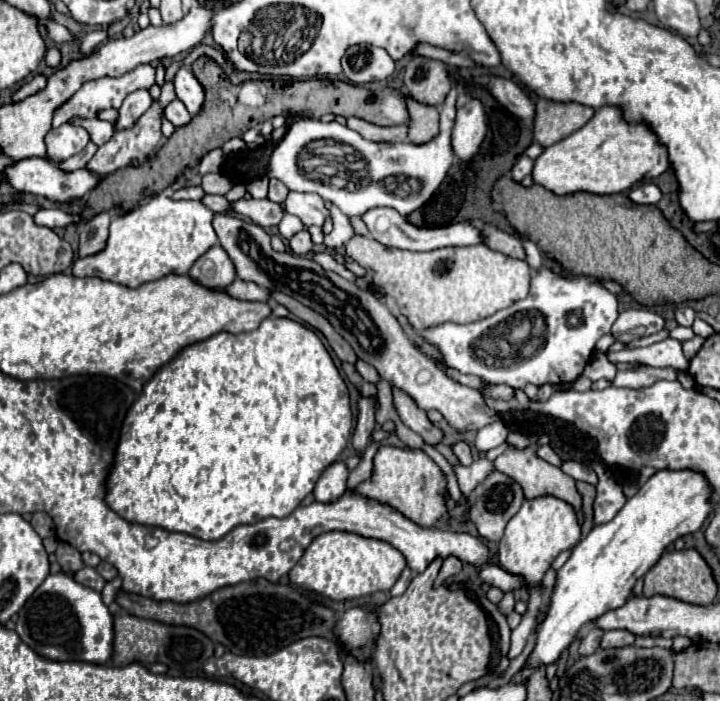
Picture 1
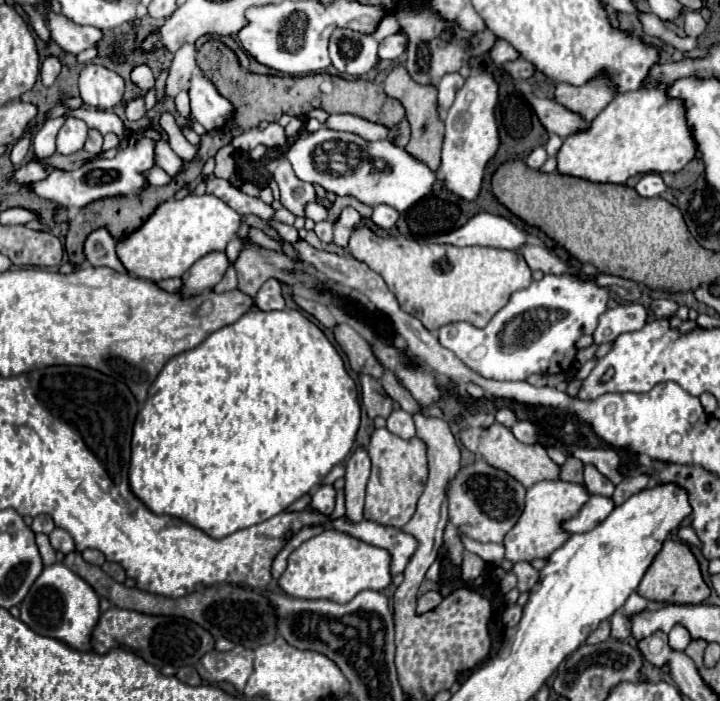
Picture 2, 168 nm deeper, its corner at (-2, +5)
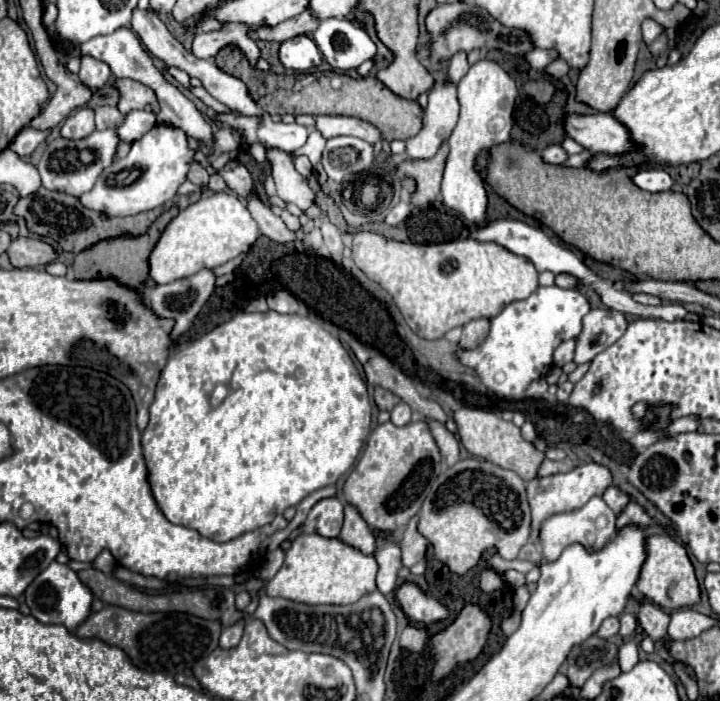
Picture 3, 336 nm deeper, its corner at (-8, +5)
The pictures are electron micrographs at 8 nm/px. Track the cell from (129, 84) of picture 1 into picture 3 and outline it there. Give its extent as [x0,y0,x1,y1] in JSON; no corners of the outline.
[80,55,112,91]

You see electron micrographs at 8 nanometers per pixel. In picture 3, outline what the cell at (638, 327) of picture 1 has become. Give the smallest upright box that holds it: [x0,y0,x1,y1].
[574,309,628,363]

